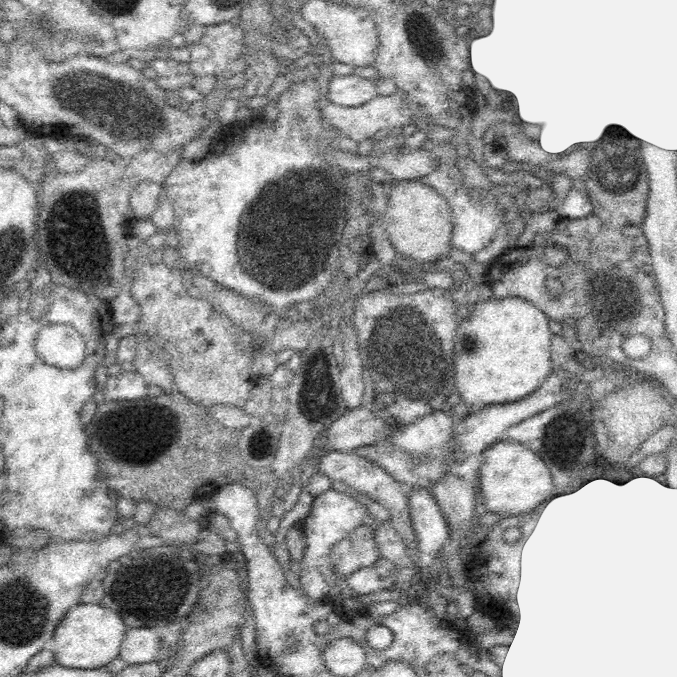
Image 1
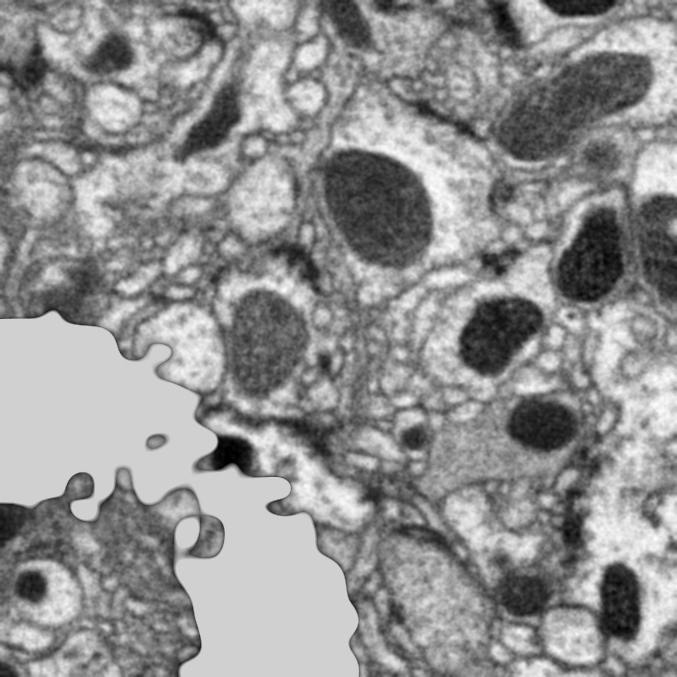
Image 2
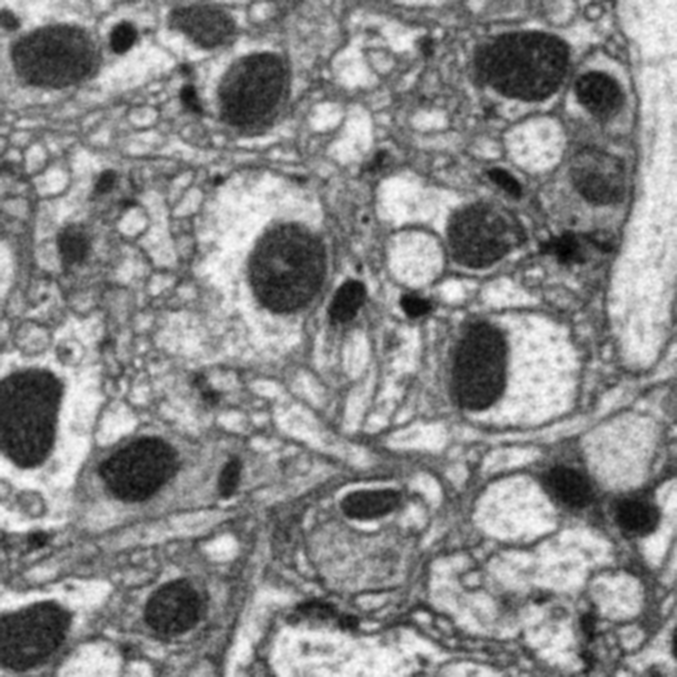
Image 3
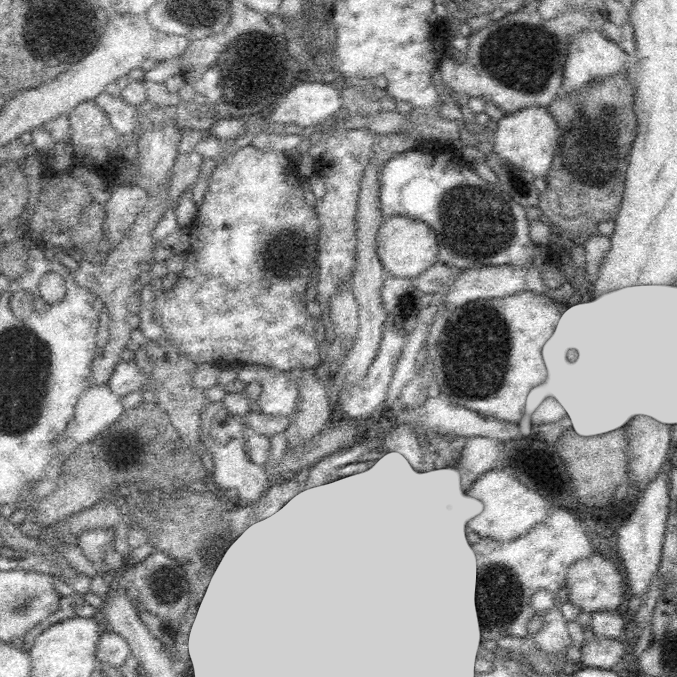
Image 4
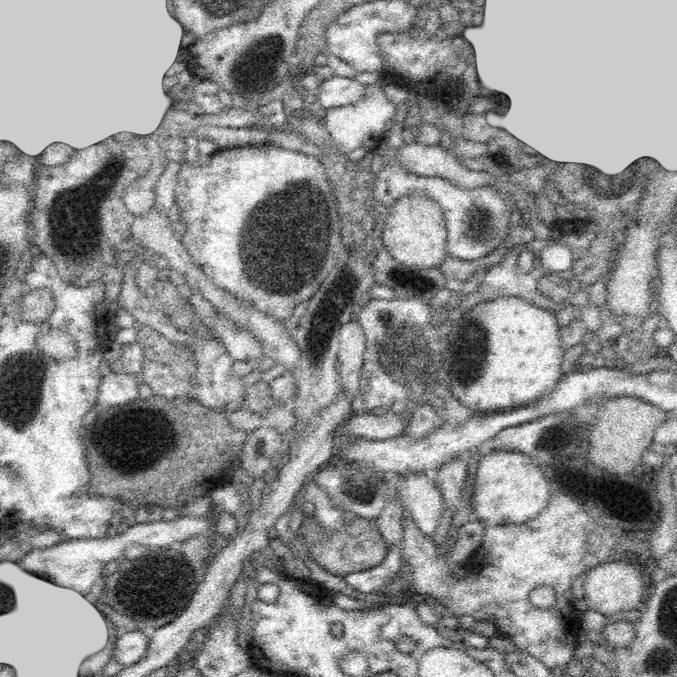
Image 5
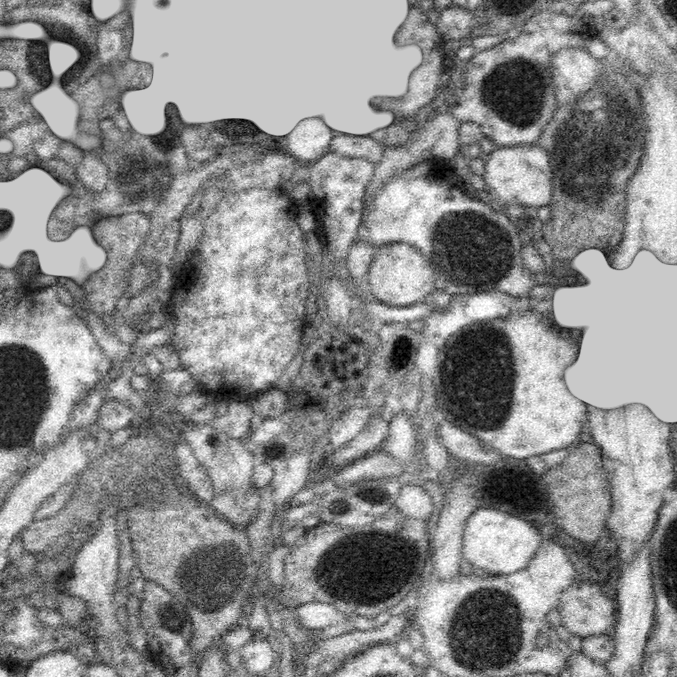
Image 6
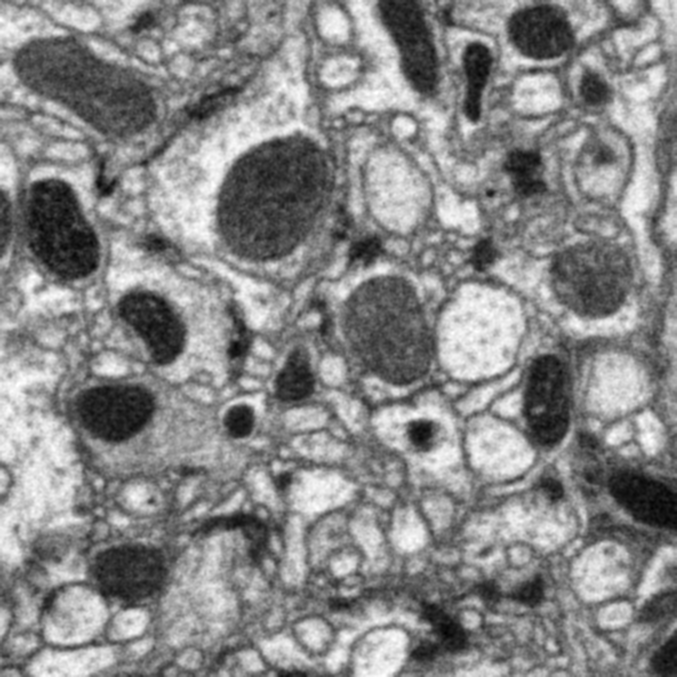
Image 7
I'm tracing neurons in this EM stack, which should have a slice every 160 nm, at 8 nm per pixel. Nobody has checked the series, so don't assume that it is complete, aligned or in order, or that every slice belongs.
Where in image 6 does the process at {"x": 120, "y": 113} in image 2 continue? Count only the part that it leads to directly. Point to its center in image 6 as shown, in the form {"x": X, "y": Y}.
{"x": 522, "y": 176}

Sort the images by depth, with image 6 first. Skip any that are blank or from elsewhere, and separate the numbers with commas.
6, 4, 3, 5, 1, 7, 2

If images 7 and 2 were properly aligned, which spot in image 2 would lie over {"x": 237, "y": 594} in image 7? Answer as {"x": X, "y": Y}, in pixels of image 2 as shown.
{"x": 418, "y": 614}

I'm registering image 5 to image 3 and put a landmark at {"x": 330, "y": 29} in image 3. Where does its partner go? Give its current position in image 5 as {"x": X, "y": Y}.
{"x": 335, "y": 11}

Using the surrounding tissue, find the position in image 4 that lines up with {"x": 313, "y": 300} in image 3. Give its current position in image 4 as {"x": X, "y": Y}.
{"x": 309, "y": 281}

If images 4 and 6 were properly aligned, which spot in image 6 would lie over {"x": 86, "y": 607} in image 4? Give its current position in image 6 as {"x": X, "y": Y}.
{"x": 83, "y": 632}

